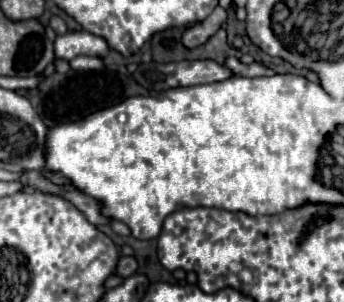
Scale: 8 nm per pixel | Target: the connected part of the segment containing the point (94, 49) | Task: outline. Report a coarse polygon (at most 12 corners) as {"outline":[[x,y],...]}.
{"outline":[[88,31],[56,37],[56,59],[106,55],[102,37]]}

